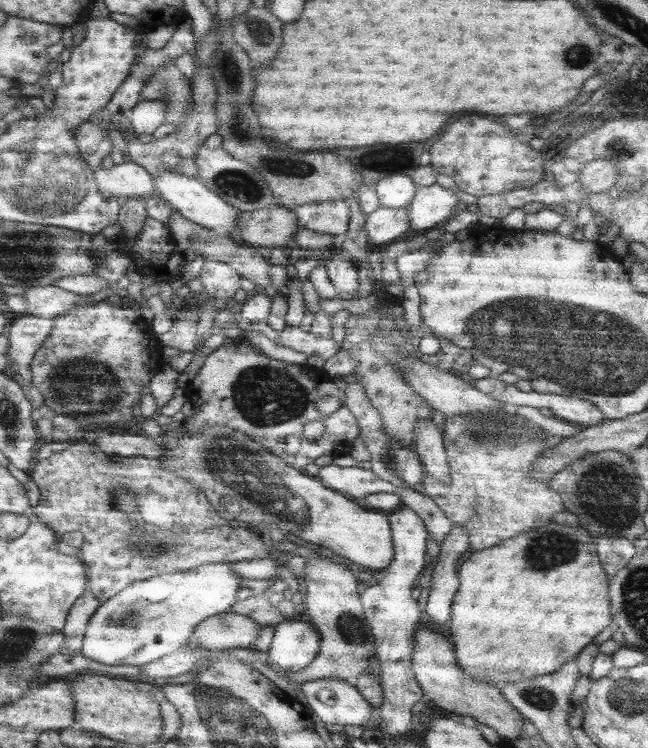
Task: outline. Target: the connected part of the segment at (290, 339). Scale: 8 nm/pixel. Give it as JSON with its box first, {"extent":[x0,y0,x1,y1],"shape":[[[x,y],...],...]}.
{"extent":[279,326,341,360],"shape":[[[286,326],[279,334],[280,344],[298,352],[304,352],[308,357],[320,356],[328,360],[341,350],[341,346],[331,336],[321,337],[300,327]]]}

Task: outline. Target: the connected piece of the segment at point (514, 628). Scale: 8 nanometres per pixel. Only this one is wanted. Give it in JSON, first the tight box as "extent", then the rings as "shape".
{"extent":[450,522,611,688],"shape":[[[550,522],[544,527],[521,533],[512,539],[503,540],[502,543],[493,547],[472,551],[465,557],[465,561],[457,570],[459,576],[459,588],[454,596],[451,607],[450,634],[454,645],[458,664],[463,671],[474,680],[485,682],[500,688],[505,682],[520,681],[520,678],[532,679],[534,676],[552,674],[556,669],[564,666],[567,662],[572,662],[578,657],[579,652],[592,642],[596,634],[600,634],[606,626],[611,624],[610,602],[608,602],[609,576],[606,574],[596,554],[595,540],[590,537],[590,533],[582,527],[568,527],[567,525],[556,525]]]}

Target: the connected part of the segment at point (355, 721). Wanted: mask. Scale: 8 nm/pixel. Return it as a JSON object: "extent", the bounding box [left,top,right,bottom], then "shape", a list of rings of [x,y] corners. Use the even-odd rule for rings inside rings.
{"extent":[301,679,377,728],"shape":[[[320,679],[305,682],[301,685],[310,705],[310,712],[320,717],[325,724],[340,724],[340,726],[361,726],[363,728],[374,724],[377,711],[363,694],[348,681],[338,679]],[[318,694],[330,694],[332,704],[324,704]]]}

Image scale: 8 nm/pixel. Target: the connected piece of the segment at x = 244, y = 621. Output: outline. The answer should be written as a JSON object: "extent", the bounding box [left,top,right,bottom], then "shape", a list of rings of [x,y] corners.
{"extent":[188,611,264,651],"shape":[[[230,611],[202,623],[190,640],[188,650],[207,648],[212,651],[253,648],[264,626],[249,616]]]}

